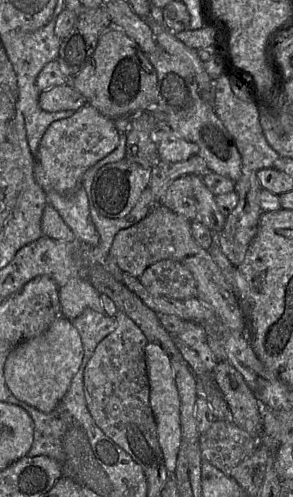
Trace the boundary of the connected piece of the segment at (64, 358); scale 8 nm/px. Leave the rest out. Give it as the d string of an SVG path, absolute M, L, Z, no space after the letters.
M59 316L43 333L14 344L4 362L5 383L19 401L48 413L68 391L82 358L83 345L77 328L71 320Z

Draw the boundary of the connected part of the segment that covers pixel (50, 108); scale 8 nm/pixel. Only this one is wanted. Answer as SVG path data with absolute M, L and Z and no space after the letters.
M70 82L42 90L39 95L40 107L48 112L76 111L86 103L85 97Z

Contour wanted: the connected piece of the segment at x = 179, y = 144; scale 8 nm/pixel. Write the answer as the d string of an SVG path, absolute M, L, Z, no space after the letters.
M159 128L155 130L158 159L167 162L180 162L188 160L198 153L198 146L185 140L175 132Z

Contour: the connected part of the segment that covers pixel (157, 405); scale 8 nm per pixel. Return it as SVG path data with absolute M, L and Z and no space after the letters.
M148 341L145 346L146 370L149 380L149 401L157 427L159 445L167 471L173 474L181 443L180 397L176 386L170 355L157 343Z

